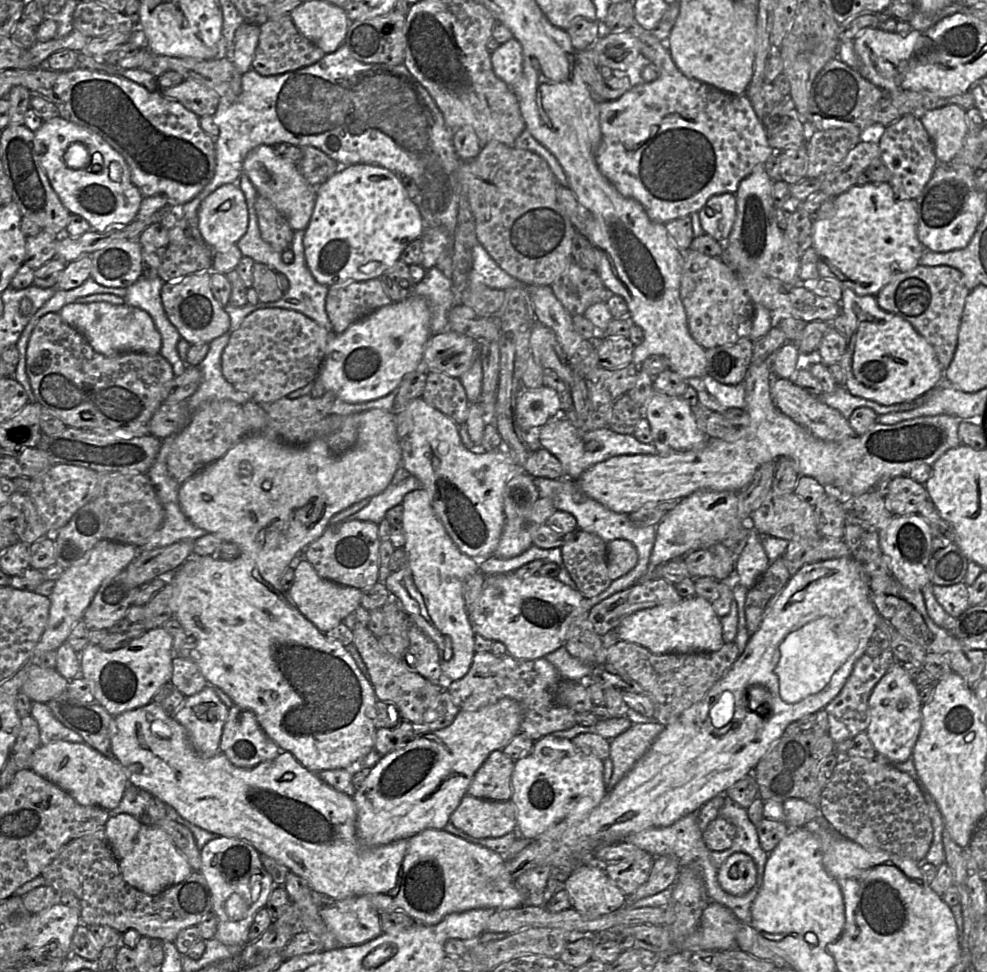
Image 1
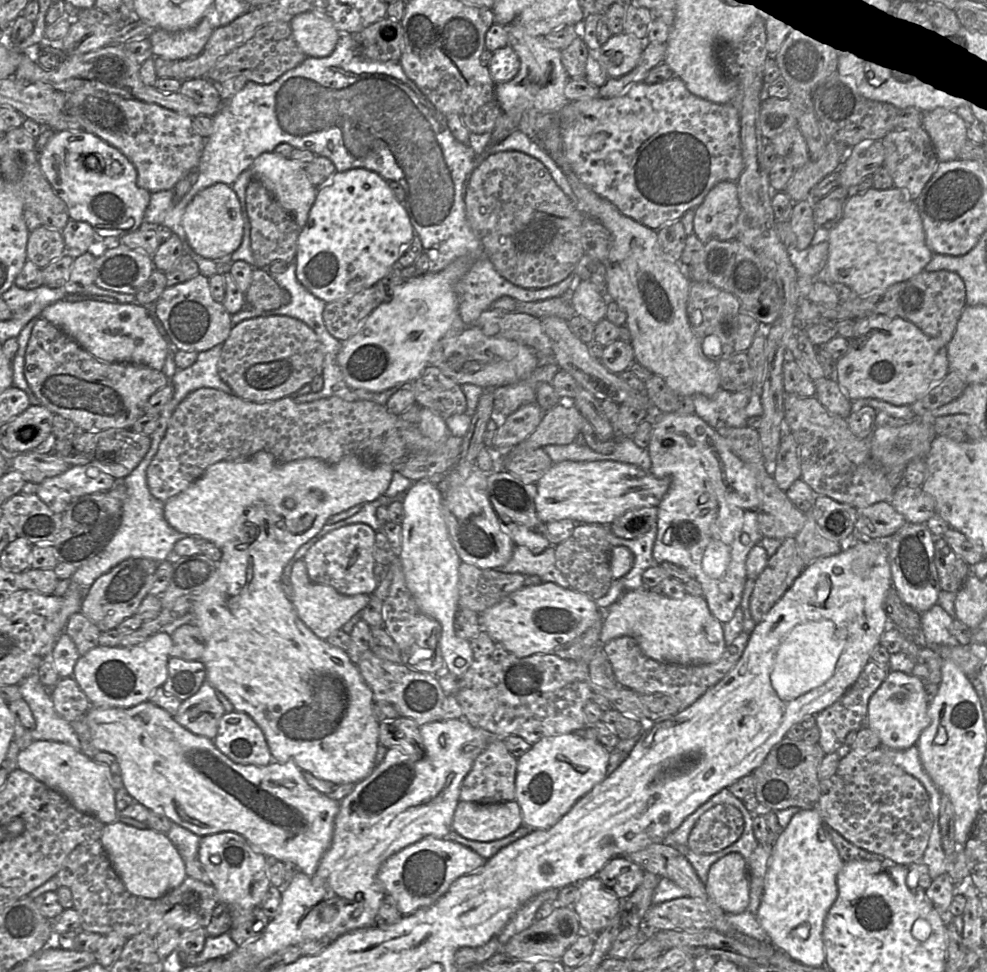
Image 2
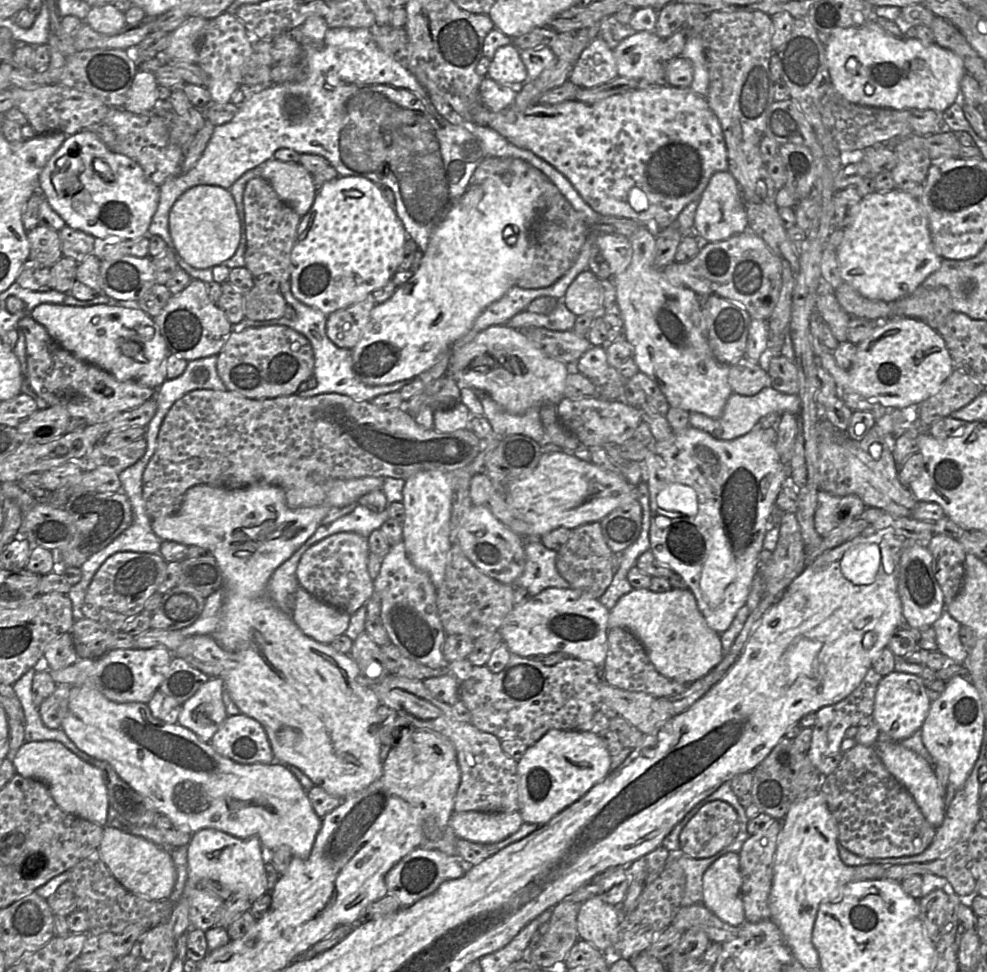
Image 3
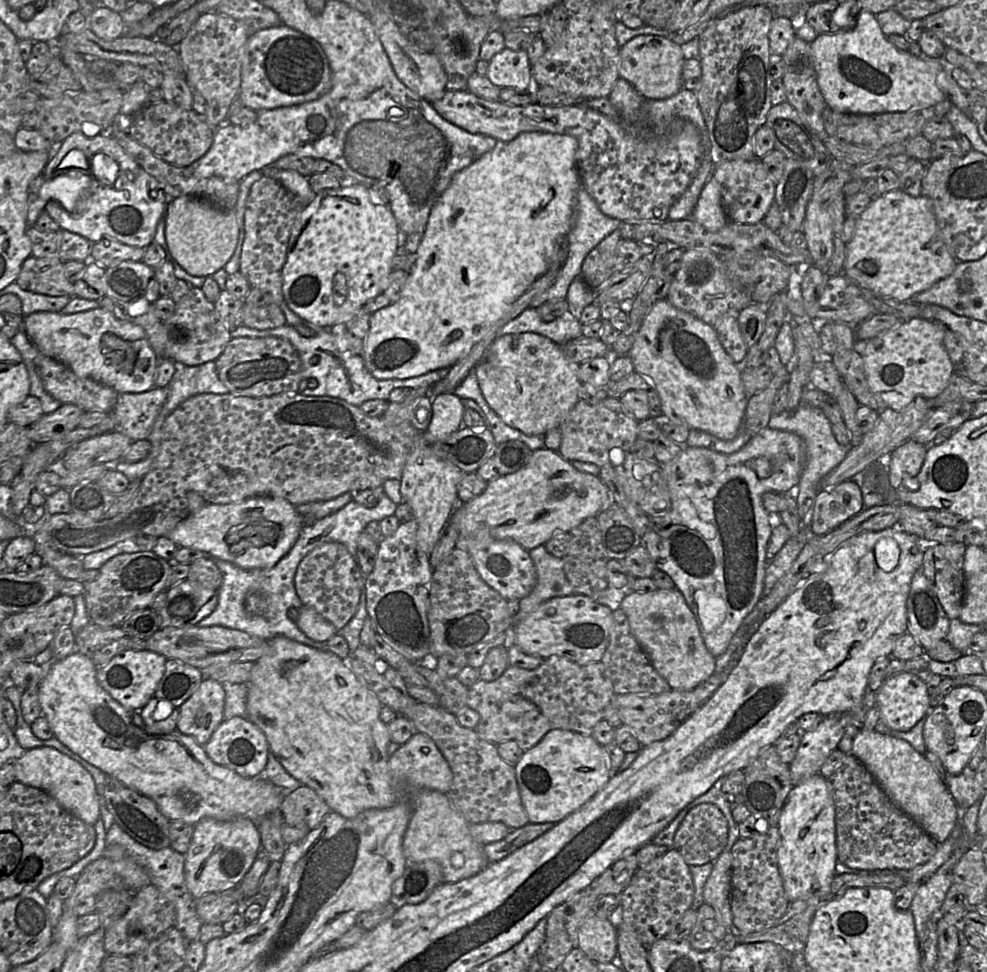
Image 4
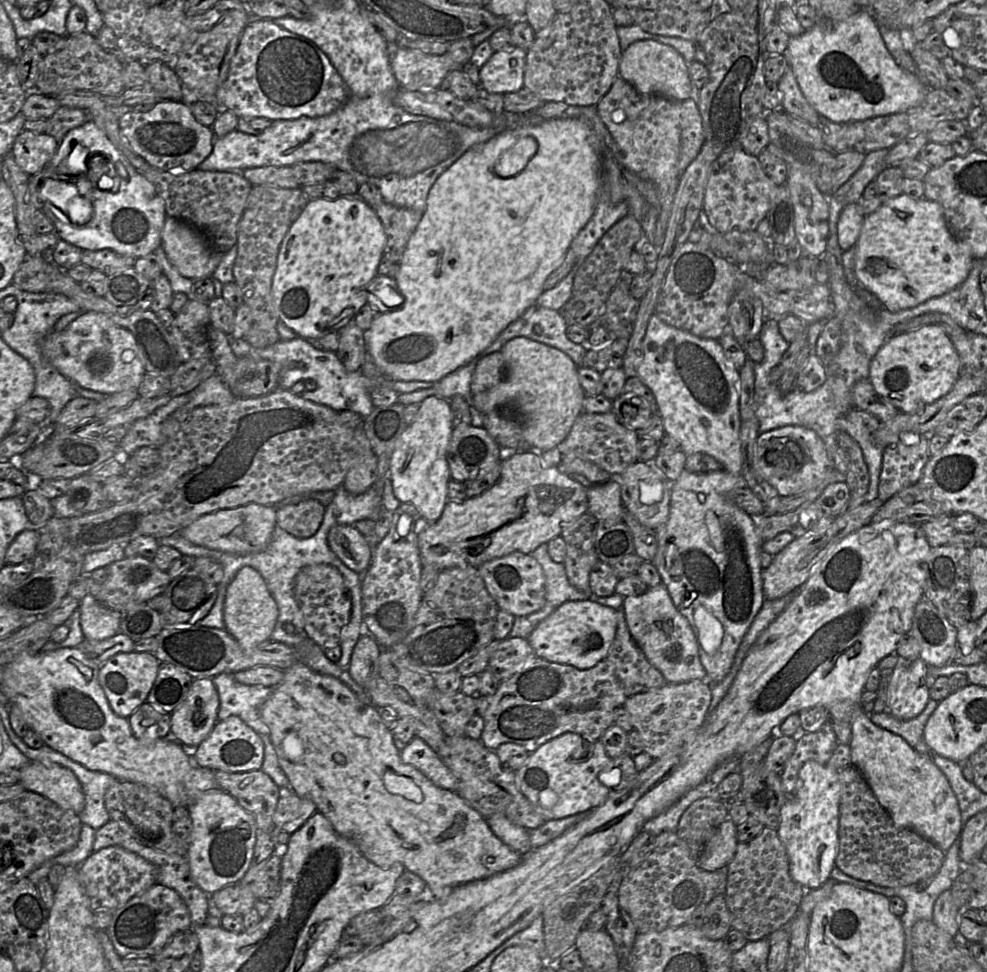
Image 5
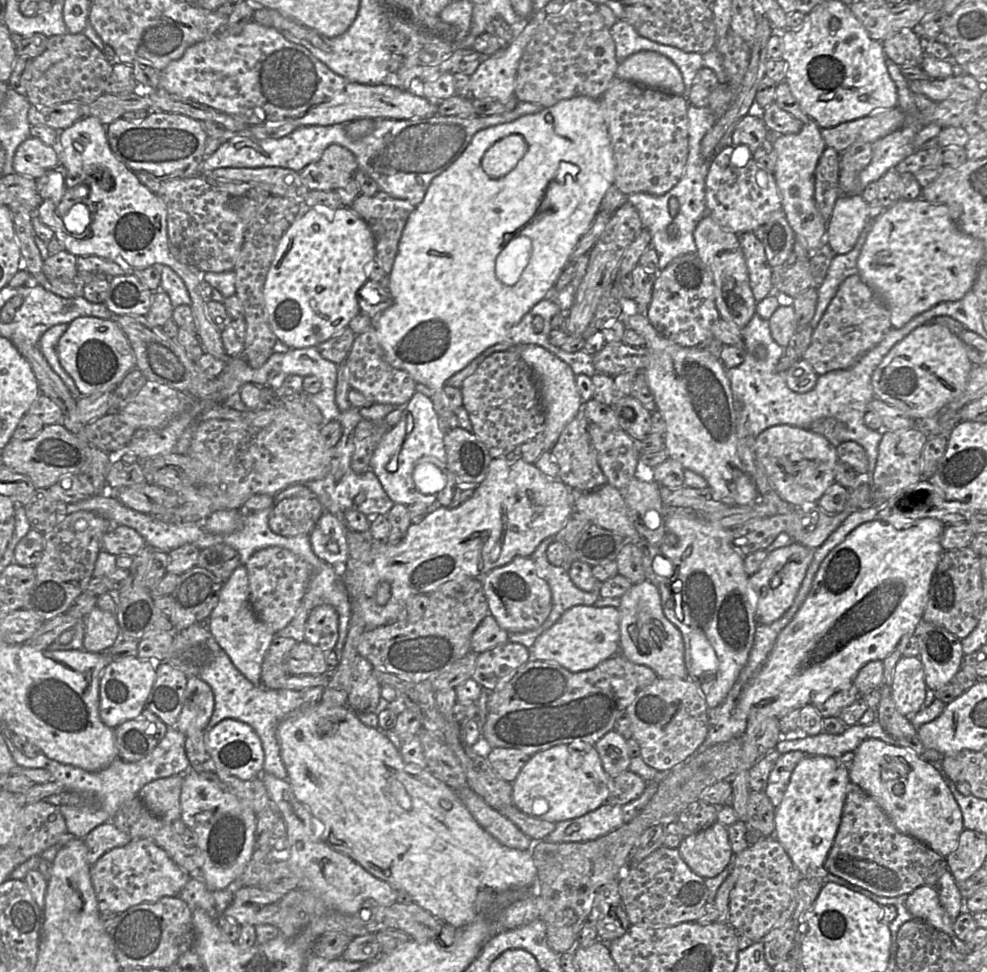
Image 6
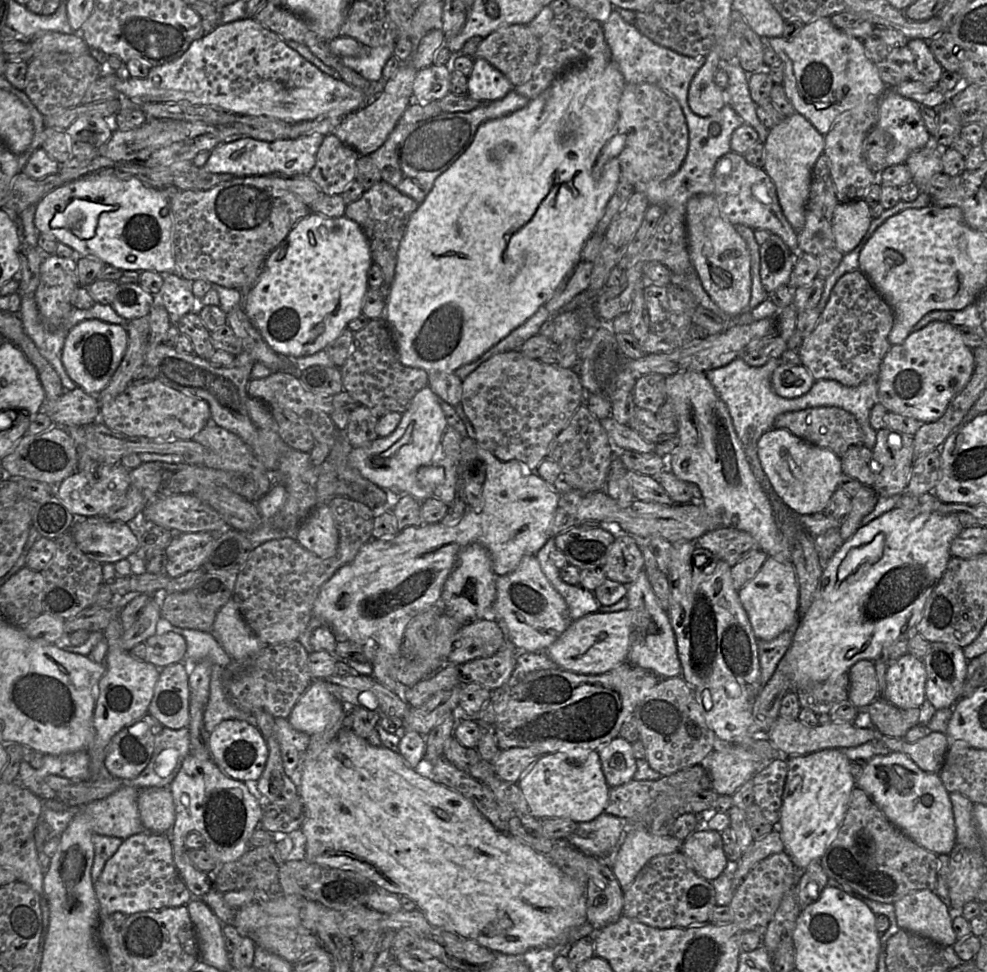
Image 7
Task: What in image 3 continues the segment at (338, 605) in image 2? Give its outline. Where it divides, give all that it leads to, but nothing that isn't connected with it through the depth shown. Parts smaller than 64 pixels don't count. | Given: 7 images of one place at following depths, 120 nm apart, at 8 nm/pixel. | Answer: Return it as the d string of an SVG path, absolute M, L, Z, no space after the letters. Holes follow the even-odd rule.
M299 585L292 619L308 637L330 644L337 636L345 634L350 617L345 611L319 600Z

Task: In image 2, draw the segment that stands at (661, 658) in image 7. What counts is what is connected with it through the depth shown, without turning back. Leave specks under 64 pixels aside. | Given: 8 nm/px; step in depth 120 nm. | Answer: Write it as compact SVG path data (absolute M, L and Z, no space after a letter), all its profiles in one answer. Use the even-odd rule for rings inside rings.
M641 588L625 594L608 610L601 611L604 611L600 635L602 644L620 636L631 636L638 642L648 657L659 662L682 665L710 664L719 660L726 649L723 624L713 616L702 596L686 594L682 598L675 599L662 594L658 590Z

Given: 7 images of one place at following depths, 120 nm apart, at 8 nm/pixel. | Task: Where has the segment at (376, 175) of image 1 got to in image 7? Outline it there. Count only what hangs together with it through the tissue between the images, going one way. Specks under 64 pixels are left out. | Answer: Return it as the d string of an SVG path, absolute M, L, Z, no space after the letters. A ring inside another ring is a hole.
M311 212L302 218L289 232L286 238L275 248L266 258L263 269L258 276L253 287L245 294L243 309L251 321L252 325L260 332L264 341L279 356L296 358L312 355L320 350L324 350L333 342L345 329L348 323L362 313L362 303L364 295L369 286L367 283L367 273L372 265L372 257L368 240L360 228L353 220L345 215L336 218L330 218L318 213Z

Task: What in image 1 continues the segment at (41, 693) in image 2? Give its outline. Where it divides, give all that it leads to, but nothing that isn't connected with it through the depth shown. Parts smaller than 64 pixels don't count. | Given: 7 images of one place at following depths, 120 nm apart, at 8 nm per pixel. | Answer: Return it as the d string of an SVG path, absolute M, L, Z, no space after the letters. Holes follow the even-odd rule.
M32 702L31 715L37 721L42 745L55 741L83 743L83 738L67 728L52 713L47 703Z

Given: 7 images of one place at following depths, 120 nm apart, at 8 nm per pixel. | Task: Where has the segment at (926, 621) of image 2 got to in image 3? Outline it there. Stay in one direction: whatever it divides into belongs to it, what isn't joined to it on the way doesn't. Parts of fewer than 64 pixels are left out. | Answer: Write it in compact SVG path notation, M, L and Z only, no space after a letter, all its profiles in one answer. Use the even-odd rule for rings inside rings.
M945 608L934 624L938 650L956 664L963 664L969 651L963 646L959 638L961 624L956 621Z

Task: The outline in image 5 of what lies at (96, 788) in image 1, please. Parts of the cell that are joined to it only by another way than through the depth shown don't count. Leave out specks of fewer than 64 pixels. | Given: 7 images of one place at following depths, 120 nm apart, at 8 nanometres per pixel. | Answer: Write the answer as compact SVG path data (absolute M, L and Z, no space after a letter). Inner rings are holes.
M31 760L20 769L20 782L26 790L51 800L59 807L79 814L85 806L85 796L75 774L55 763Z

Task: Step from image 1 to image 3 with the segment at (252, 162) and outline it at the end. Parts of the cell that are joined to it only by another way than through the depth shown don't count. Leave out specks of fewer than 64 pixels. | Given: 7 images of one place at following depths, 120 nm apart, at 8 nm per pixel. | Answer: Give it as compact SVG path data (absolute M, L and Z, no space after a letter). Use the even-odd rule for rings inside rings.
M274 157L261 165L261 176L267 180L279 198L289 205L301 217L312 207L318 189L313 183L312 175L299 162L283 162Z

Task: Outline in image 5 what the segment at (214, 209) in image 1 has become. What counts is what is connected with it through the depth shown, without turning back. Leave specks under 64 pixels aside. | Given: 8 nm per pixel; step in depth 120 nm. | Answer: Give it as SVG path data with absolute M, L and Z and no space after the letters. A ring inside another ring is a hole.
M166 215L161 238L168 260L183 277L212 278L223 252L211 247L200 231Z

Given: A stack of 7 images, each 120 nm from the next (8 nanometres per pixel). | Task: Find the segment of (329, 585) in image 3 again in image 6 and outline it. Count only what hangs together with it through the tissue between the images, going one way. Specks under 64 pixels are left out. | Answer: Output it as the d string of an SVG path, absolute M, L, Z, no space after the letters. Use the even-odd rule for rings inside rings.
M331 605L313 608L305 623L305 641L324 652L334 650L338 640L338 622L338 613Z

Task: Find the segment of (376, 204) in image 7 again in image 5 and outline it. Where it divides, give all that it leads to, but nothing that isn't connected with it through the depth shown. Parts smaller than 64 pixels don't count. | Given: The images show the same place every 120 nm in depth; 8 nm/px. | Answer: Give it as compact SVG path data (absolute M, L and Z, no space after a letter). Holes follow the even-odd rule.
M382 202L372 208L380 219L386 235L382 258L392 263L399 263L411 235L422 218L423 212L387 202Z

